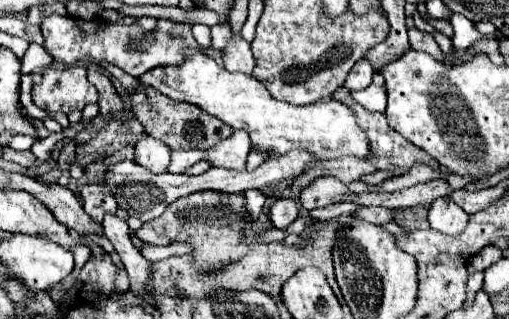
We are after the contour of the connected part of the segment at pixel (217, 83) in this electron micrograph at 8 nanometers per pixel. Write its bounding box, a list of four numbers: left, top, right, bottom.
[140,49,370,159]

